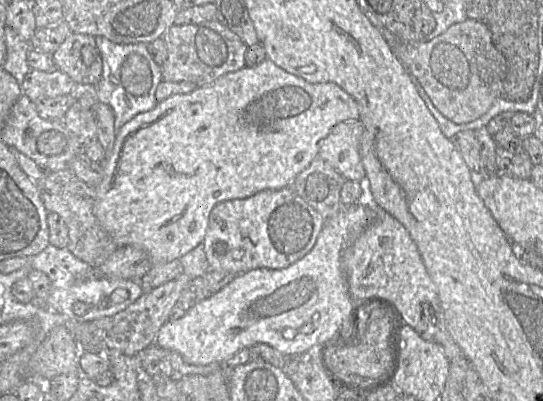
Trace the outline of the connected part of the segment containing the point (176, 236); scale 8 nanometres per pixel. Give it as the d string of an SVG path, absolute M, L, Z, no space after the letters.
M266 58L259 65L245 66L237 71L222 75L214 82L198 87L190 93L175 94L146 112L135 115L117 132L112 153L104 162L104 175L95 188L95 215L101 226L119 245L134 245L145 250L151 263L166 263L180 259L183 255L203 243L209 216L212 209L220 202L245 199L264 190L280 190L290 187L295 177L318 158L320 142L338 123L359 119L356 101L335 83L309 83L304 79L284 71Z

